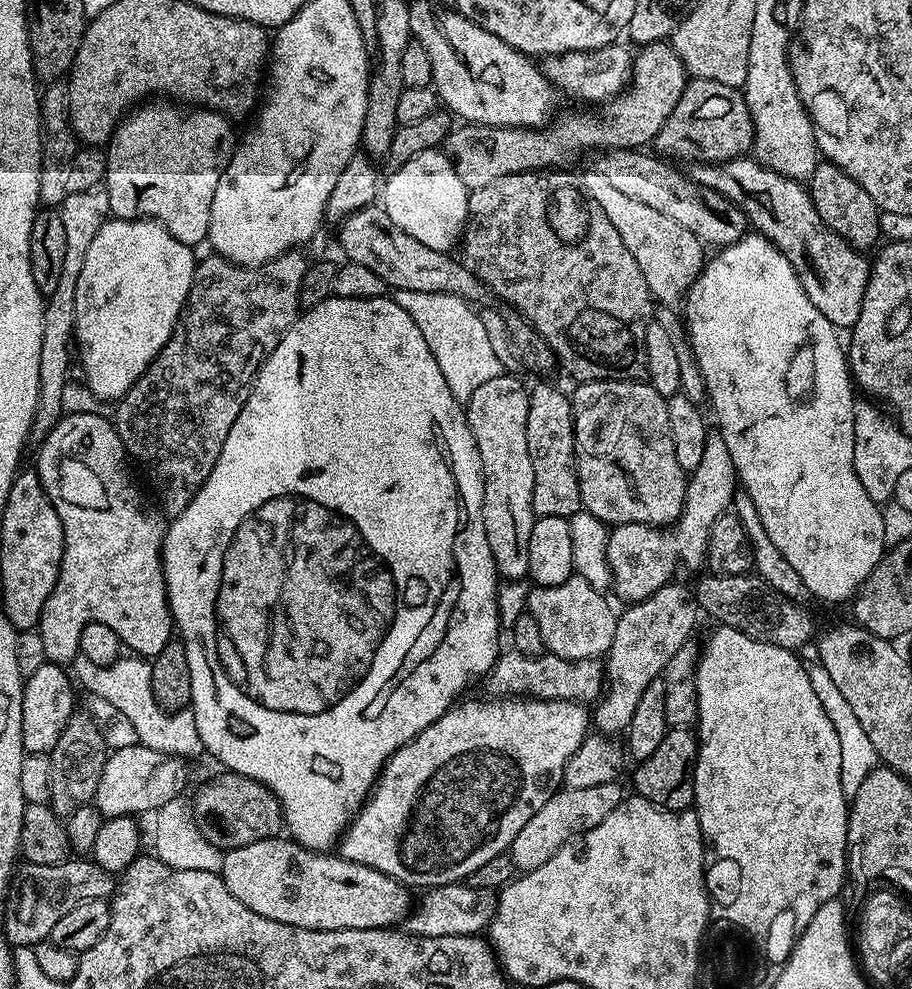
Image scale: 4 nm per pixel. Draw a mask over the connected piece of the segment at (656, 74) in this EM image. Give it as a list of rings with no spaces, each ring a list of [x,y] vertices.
[[[661,42],[658,44],[646,44],[643,45],[643,47],[641,47],[639,51],[635,53],[632,62],[632,79],[627,89],[621,92],[619,96],[607,101],[607,103],[603,105],[604,113],[601,114],[600,120],[598,117],[595,116],[594,113],[584,112],[581,114],[581,116],[564,116],[561,118],[561,120],[556,121],[554,121],[555,119],[553,119],[551,123],[549,123],[547,126],[541,126],[539,128],[491,128],[491,126],[488,124],[465,123],[463,126],[460,126],[464,128],[457,127],[455,131],[453,131],[451,135],[449,135],[446,141],[446,148],[447,151],[450,153],[451,162],[456,168],[458,176],[465,184],[466,188],[469,190],[474,188],[481,188],[482,186],[490,186],[490,184],[498,178],[502,178],[503,176],[509,176],[510,174],[514,174],[515,172],[556,170],[559,169],[561,166],[568,166],[568,163],[570,163],[571,160],[579,154],[579,152],[588,152],[591,150],[591,148],[600,148],[596,150],[640,150],[643,149],[645,146],[651,145],[653,141],[655,141],[656,135],[658,134],[658,130],[662,130],[662,126],[666,122],[666,118],[670,118],[670,110],[674,110],[674,106],[678,106],[678,98],[682,98],[682,94],[684,93],[685,87],[686,73],[684,67],[682,66],[682,62],[676,54],[676,51],[672,49],[671,43]]]

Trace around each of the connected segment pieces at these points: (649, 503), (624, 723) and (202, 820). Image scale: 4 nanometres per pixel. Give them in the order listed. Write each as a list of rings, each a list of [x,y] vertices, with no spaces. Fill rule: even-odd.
[[[588,380],[588,392],[574,404],[574,419],[576,422],[576,465],[580,479],[580,502],[594,518],[603,521],[605,525],[618,524],[650,524],[653,526],[675,525],[680,519],[680,512],[684,508],[684,490],[686,487],[686,474],[678,466],[678,458],[674,458],[674,438],[670,434],[670,414],[668,402],[665,397],[658,394],[651,384],[638,380]]]
[[[669,582],[662,586],[650,598],[637,600],[629,603],[628,608],[623,613],[619,613],[616,629],[614,630],[614,642],[609,646],[606,653],[606,694],[601,695],[600,699],[594,704],[594,724],[596,724],[601,733],[616,734],[612,732],[623,733],[627,729],[630,718],[634,718],[634,709],[638,707],[638,702],[650,686],[663,673],[670,658],[682,650],[682,646],[693,639],[692,631],[696,628],[696,616],[698,617],[698,605],[693,589],[684,584]]]
[[[223,771],[222,775],[202,785],[193,802],[193,817],[205,838],[221,850],[241,848],[252,842],[273,839],[283,829],[283,812],[277,796],[254,779]]]

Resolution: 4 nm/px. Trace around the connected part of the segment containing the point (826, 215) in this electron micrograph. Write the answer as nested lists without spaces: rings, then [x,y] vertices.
[[[817,163],[810,181],[810,195],[814,202],[814,210],[818,210],[818,218],[822,218],[822,222],[826,222],[826,226],[834,230],[834,234],[838,234],[851,248],[869,250],[868,248],[877,247],[876,239],[881,239],[882,236],[882,213],[876,207],[874,198],[870,198],[870,194],[866,194],[866,190],[862,190],[862,186],[858,186],[858,182],[850,178],[850,174],[833,164]]]

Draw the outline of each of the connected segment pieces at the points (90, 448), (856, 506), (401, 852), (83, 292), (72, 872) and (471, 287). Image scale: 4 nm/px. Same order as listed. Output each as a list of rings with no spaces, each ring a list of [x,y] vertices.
[[[76,412],[67,416],[57,420],[48,435],[43,437],[41,444],[44,445],[34,465],[64,531],[60,573],[50,598],[46,598],[46,606],[42,606],[38,625],[46,649],[46,661],[61,666],[71,665],[78,655],[82,630],[90,622],[110,626],[125,645],[163,646],[174,636],[174,621],[168,608],[169,588],[164,584],[165,521],[155,507],[147,508],[143,498],[136,493],[124,469],[126,453],[115,423],[96,412]]]
[[[746,234],[738,242],[723,245],[716,257],[709,259],[700,271],[699,278],[688,289],[688,295],[683,301],[683,319],[686,321],[687,341],[690,345],[690,356],[696,359],[700,367],[700,376],[704,379],[704,388],[712,399],[712,408],[716,411],[718,431],[726,442],[726,450],[730,450],[730,458],[734,458],[736,475],[743,491],[754,502],[754,510],[758,510],[758,518],[762,518],[762,526],[782,550],[782,558],[798,570],[798,578],[802,578],[805,589],[812,592],[820,600],[829,600],[836,604],[839,600],[851,601],[856,592],[864,585],[864,579],[871,574],[874,566],[884,559],[886,545],[884,542],[884,513],[881,505],[876,504],[866,490],[862,490],[862,482],[858,482],[858,474],[854,470],[854,410],[856,404],[852,400],[854,381],[846,355],[845,345],[840,345],[837,329],[810,302],[806,290],[800,281],[800,274],[796,267],[773,246],[766,237],[759,234]]]
[[[488,699],[492,700],[472,700],[461,708],[453,707],[391,756],[370,799],[339,841],[339,855],[371,866],[405,886],[427,890],[467,881],[478,866],[511,849],[518,830],[560,791],[566,762],[589,735],[590,712],[574,700]]]
[[[109,218],[98,230],[94,242],[90,242],[86,262],[82,262],[82,274],[78,274],[74,340],[78,345],[79,363],[80,360],[84,363],[84,380],[98,399],[121,400],[148,369],[148,361],[155,358],[172,337],[181,307],[188,300],[191,278],[198,263],[191,252],[154,220]]]
[[[69,858],[54,866],[25,863],[23,867],[24,869],[21,872],[19,869],[18,872],[18,883],[9,891],[7,901],[3,905],[5,908],[2,935],[9,945],[17,948],[31,948],[45,943],[51,937],[54,925],[69,910],[74,910],[78,902],[108,900],[114,891],[113,873],[102,870],[90,858]]]
[[[378,204],[363,208],[348,216],[346,222],[339,225],[340,246],[351,263],[367,266],[374,270],[378,278],[389,289],[401,292],[449,292],[462,300],[477,302],[486,296],[486,289],[480,279],[454,255],[439,252],[424,246],[405,230],[399,229]]]

